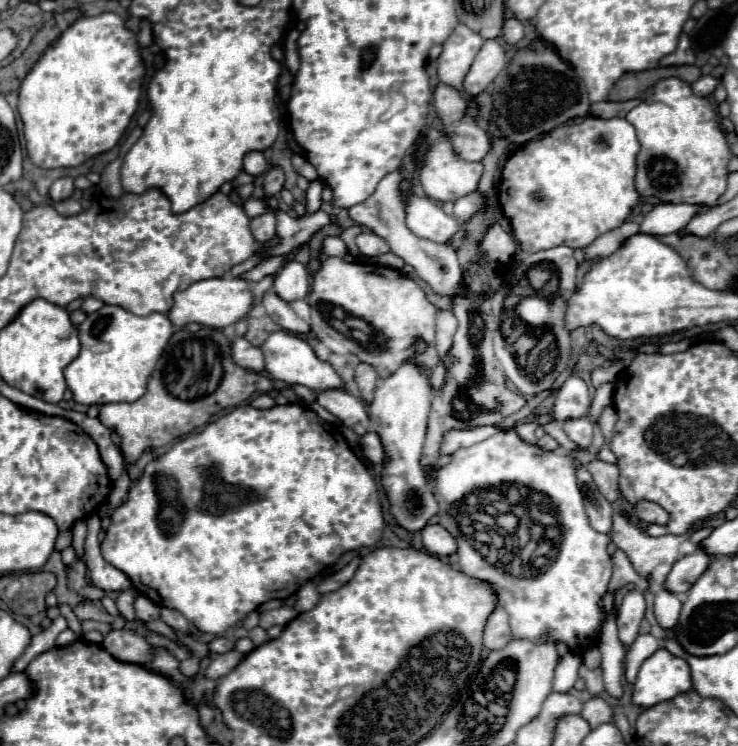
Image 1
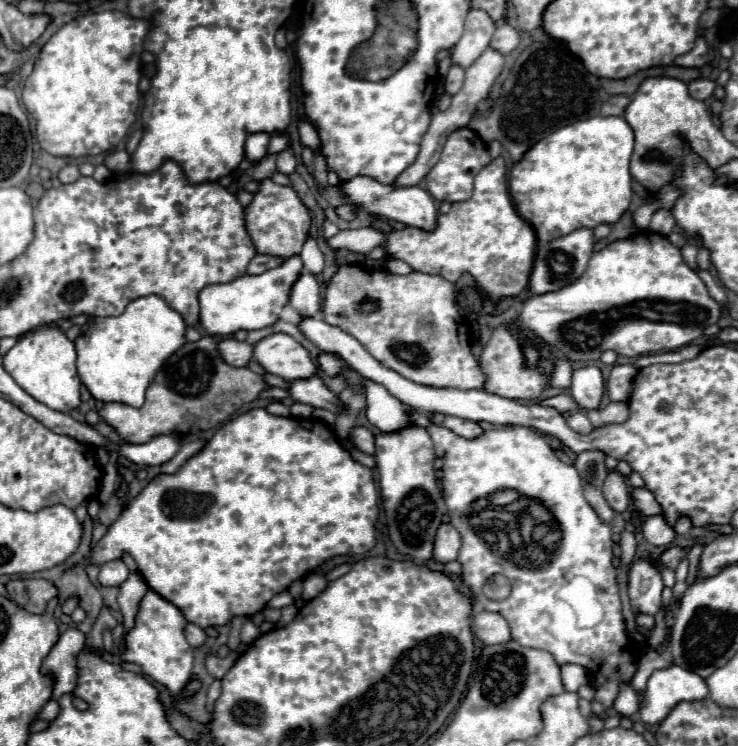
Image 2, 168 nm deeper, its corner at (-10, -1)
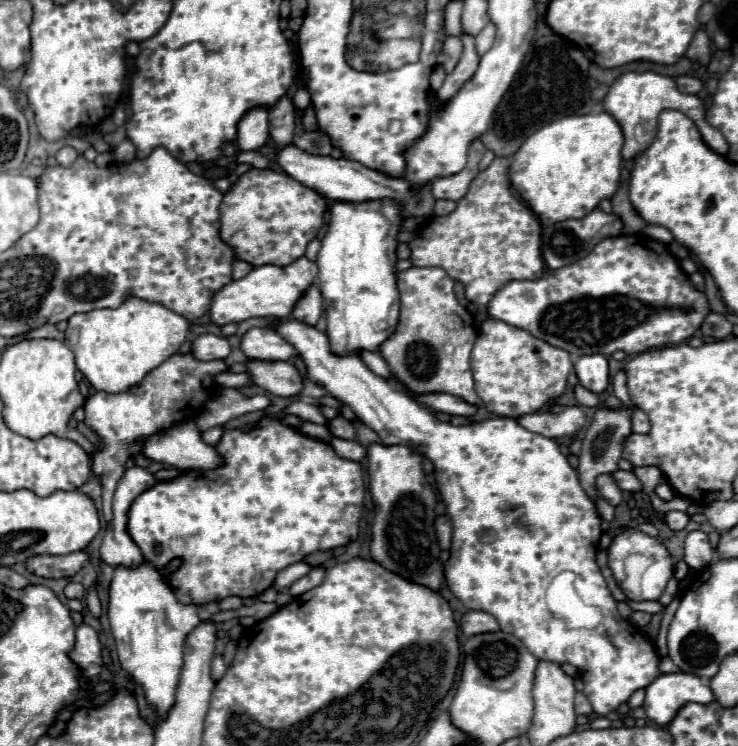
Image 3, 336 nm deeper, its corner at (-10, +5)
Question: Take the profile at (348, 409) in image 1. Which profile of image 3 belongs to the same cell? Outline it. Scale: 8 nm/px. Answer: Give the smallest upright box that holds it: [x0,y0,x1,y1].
[248,362,304,398]

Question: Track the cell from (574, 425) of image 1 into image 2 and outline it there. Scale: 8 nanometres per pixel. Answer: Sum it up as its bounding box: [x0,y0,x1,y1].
[566,412,594,434]

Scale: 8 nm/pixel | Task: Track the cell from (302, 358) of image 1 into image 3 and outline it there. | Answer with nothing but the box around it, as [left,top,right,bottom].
[242,328,296,362]

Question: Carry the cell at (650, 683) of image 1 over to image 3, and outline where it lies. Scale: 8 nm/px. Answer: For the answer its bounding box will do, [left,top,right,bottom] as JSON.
[644,672,714,726]

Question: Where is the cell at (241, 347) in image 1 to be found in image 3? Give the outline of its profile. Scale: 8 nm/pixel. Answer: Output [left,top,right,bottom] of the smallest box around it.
[192,334,230,360]

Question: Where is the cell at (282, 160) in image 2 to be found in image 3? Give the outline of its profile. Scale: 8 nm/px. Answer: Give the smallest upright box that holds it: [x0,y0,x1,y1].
[268,98,296,148]

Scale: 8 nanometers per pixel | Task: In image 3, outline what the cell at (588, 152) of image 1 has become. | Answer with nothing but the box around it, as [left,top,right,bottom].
[510,112,624,226]

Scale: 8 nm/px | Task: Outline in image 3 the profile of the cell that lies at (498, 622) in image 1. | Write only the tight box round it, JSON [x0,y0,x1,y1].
[460,612,500,636]

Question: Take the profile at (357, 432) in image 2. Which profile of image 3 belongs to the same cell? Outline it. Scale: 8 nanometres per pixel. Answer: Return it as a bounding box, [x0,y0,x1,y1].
[328,416,356,440]

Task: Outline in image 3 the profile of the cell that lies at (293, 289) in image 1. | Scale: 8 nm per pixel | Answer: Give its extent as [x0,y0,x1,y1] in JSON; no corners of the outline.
[290,284,324,326]

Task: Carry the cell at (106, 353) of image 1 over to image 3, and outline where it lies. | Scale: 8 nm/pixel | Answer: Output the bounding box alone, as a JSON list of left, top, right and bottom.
[66,298,188,392]

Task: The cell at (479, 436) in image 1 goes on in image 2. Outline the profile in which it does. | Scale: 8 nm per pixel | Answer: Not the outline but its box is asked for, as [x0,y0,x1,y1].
[444,416,482,438]

